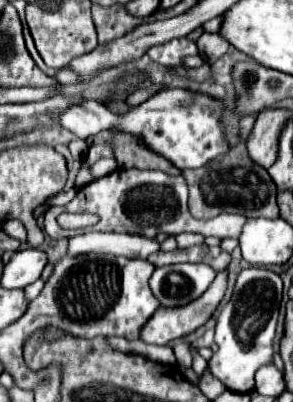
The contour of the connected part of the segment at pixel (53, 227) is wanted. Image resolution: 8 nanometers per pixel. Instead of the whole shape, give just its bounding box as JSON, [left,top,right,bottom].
[44,169,246,239]

